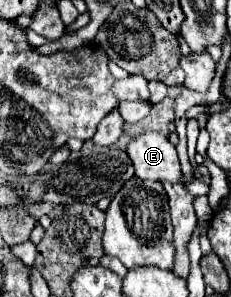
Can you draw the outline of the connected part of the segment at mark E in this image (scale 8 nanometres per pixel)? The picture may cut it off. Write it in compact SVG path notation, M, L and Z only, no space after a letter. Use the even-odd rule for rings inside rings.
M143 132L127 144L127 154L141 180L183 182L175 146L161 132Z

